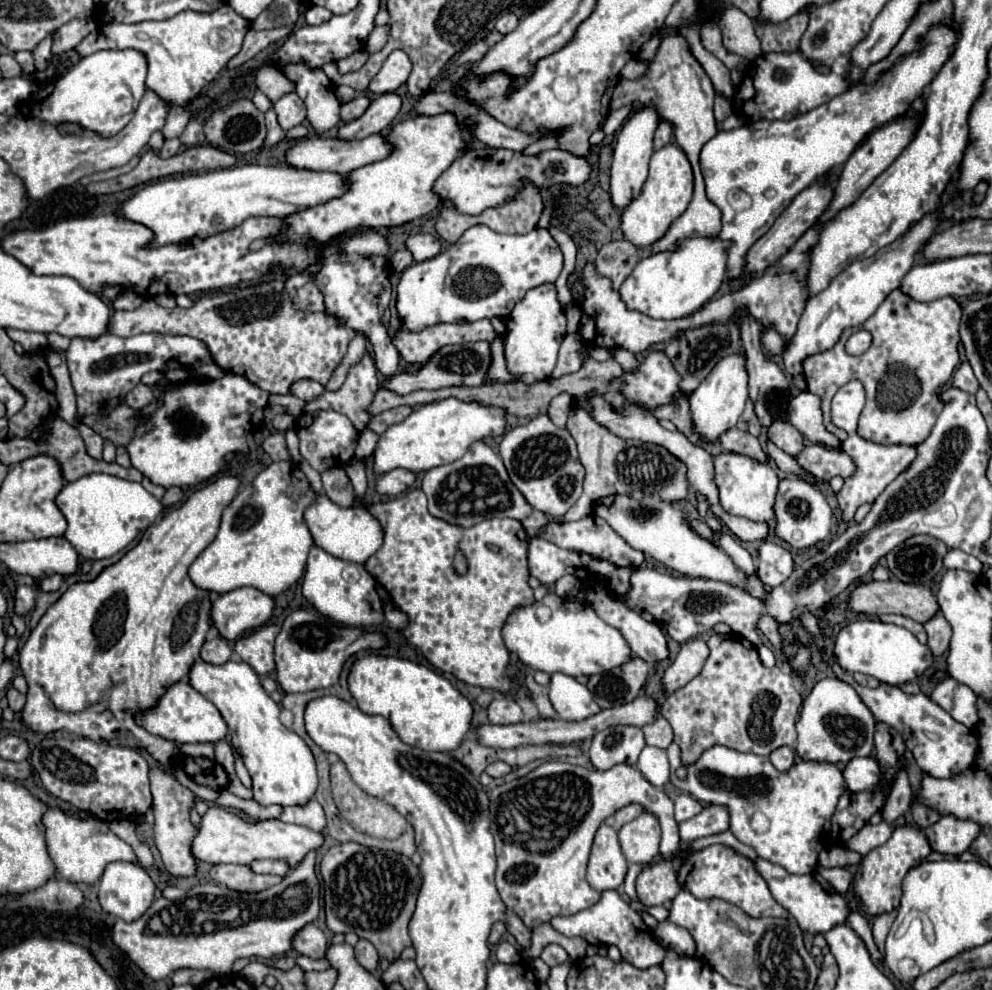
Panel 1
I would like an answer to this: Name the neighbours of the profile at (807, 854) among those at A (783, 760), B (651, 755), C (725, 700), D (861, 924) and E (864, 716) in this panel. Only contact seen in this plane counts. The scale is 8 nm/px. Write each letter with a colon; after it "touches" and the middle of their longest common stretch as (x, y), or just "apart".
A: touches (776, 768)
B: touches (669, 764)
C: touches (713, 746)
D: apart
E: touches (818, 762)

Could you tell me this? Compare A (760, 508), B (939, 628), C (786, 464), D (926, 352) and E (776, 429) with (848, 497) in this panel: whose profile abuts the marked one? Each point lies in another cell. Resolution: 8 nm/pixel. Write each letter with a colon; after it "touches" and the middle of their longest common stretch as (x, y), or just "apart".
A: apart
B: apart
C: apart
D: touches (883, 444)
E: apart

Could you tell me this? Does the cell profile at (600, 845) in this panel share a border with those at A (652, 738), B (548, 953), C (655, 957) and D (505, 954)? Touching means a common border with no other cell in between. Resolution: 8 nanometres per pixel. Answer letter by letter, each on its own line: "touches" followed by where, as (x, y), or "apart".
A: apart
B: apart
C: touches (608, 889)
D: apart

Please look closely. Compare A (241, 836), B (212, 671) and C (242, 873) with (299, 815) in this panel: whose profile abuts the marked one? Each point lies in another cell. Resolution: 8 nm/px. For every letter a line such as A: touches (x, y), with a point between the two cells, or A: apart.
A: touches (301, 825)
B: touches (298, 805)
C: apart

